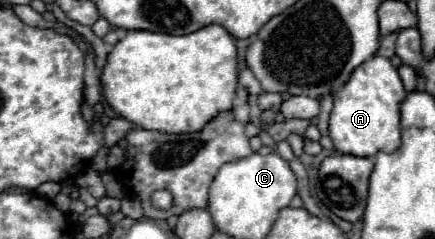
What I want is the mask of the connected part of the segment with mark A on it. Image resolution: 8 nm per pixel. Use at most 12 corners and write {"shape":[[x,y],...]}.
{"shape":[[373,56],[335,92],[329,136],[353,156],[395,152],[407,92]]}

